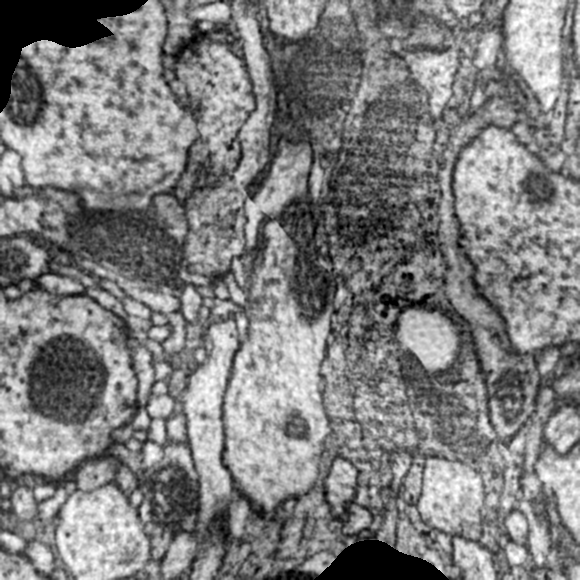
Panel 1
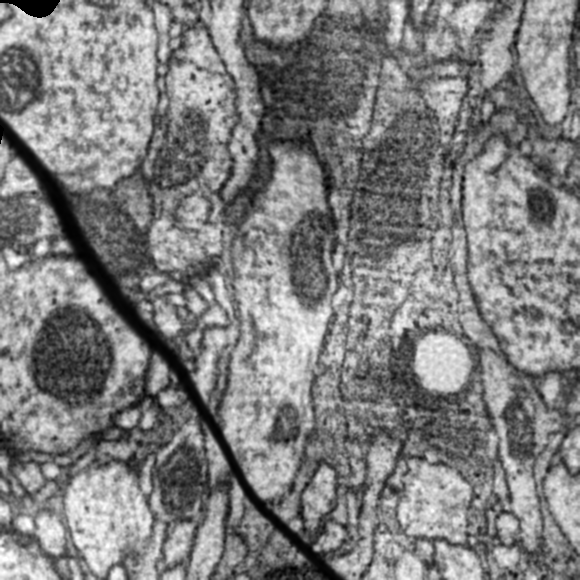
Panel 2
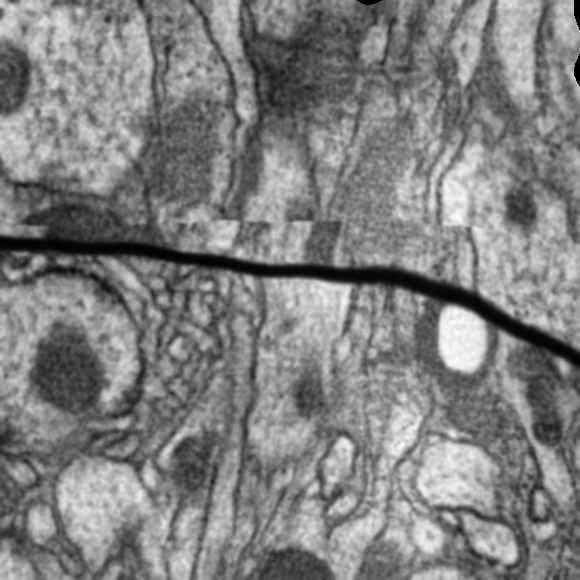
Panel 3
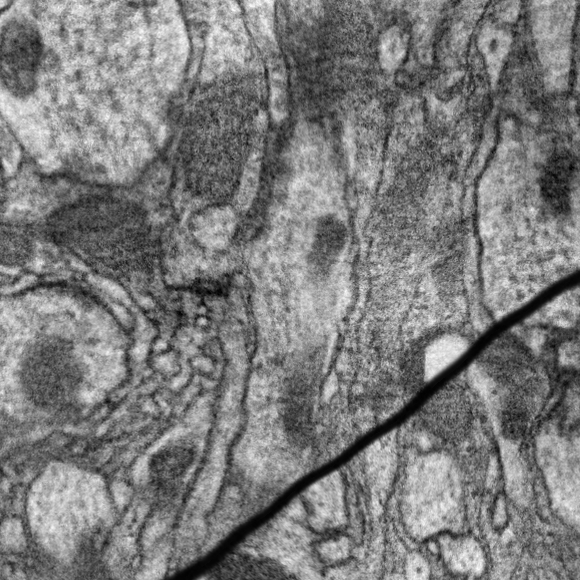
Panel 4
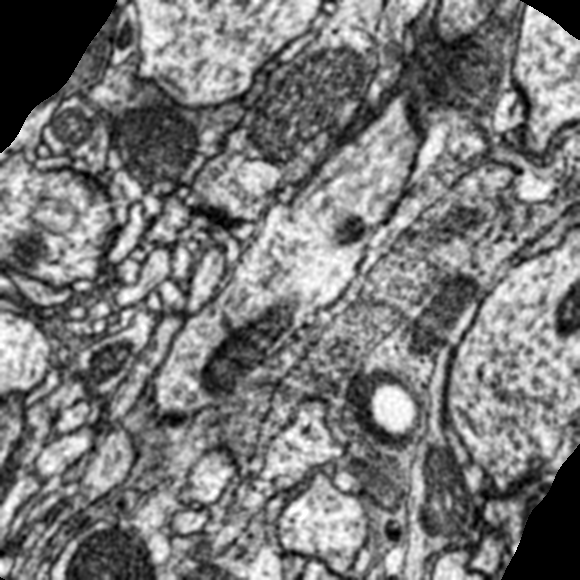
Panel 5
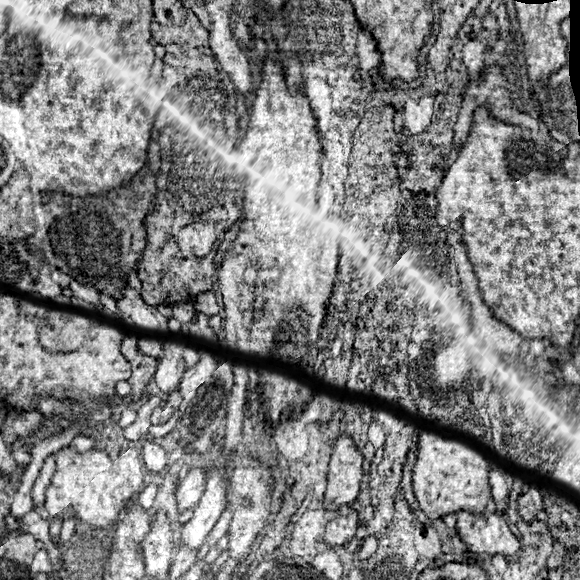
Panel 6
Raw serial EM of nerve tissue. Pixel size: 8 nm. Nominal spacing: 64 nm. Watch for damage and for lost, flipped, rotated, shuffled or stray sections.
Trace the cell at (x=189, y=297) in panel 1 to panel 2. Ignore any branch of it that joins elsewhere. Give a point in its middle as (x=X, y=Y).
(x=168, y=323)

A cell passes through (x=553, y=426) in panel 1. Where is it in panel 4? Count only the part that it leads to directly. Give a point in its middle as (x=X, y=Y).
(x=579, y=405)

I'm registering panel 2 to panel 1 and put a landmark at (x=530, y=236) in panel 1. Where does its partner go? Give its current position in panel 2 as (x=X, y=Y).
(x=534, y=263)

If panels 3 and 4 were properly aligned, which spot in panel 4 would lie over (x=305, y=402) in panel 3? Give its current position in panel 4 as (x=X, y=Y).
(x=296, y=439)

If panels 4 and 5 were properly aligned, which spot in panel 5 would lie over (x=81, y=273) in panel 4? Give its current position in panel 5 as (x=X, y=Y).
(x=111, y=171)

